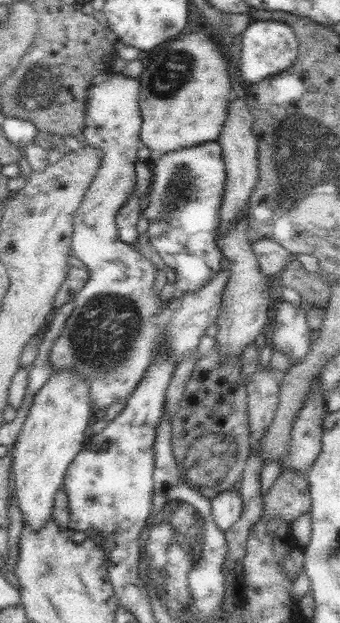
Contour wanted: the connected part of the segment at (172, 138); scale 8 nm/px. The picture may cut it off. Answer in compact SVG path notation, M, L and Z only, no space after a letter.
M201 31L181 34L160 47L144 68L140 77L139 106L142 114L140 140L149 148L153 157L165 156L167 152L199 146L209 141L217 141L228 117L228 104L234 92L231 76L227 70L227 60L219 50L219 41L211 32Z

